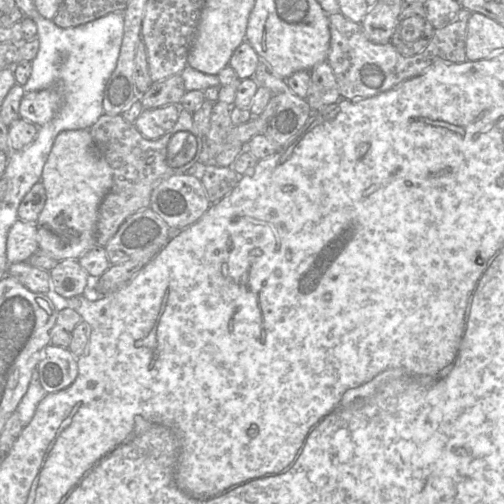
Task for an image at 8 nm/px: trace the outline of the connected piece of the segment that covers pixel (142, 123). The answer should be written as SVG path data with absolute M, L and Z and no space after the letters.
M180 103L155 109L143 109L134 125L146 139L157 140L173 129L180 109Z

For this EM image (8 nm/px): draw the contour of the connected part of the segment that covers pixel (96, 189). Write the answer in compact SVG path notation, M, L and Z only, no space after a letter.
M89 129L66 130L56 137L41 182L46 190L46 203L36 221L39 249L58 262L78 260L97 245L99 208L113 185L112 169L96 152Z

